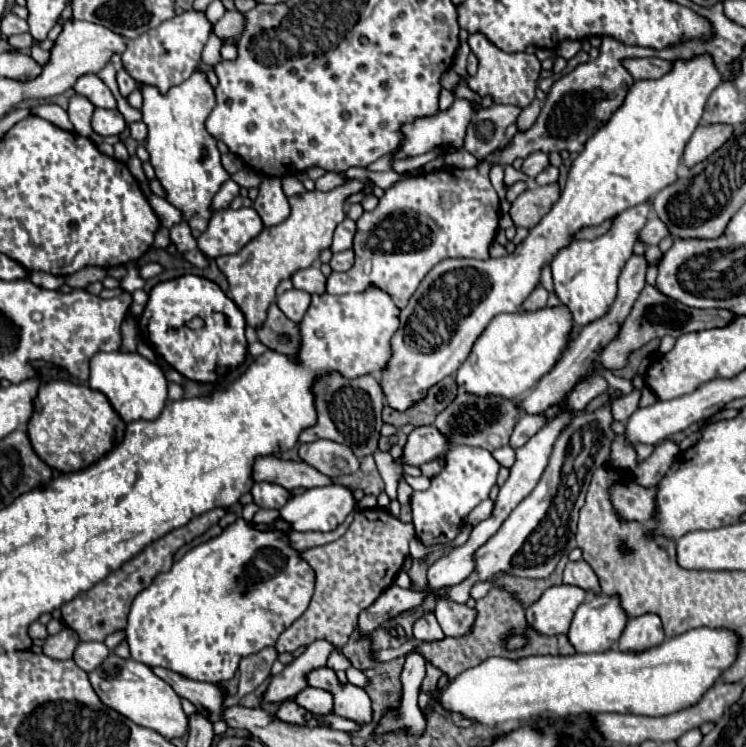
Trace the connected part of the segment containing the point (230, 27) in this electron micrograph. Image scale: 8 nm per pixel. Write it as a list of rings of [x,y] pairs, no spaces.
[[[227,10],[213,26],[213,34],[221,38],[223,44],[237,44],[245,30],[245,16],[239,10]]]

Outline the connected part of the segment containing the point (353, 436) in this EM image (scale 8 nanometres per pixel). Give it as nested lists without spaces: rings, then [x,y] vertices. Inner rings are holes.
[[[329,372],[325,376],[319,376],[313,382],[311,390],[315,396],[317,422],[299,434],[300,443],[305,443],[305,436],[311,434],[317,438],[327,438],[333,442],[347,444],[359,458],[373,454],[377,450],[379,430],[383,424],[383,420],[381,420],[383,390],[381,390],[381,384],[373,376],[345,378],[339,372]]]

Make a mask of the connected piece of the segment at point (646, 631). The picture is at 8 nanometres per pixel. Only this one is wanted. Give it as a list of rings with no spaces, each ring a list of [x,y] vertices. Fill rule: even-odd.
[[[649,612],[627,620],[619,648],[649,648],[649,644],[661,644],[661,640],[665,640],[661,618]]]

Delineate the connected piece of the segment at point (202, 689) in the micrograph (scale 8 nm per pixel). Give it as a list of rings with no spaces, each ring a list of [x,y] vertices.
[[[151,668],[155,676],[161,680],[169,682],[169,686],[181,696],[187,698],[189,702],[195,704],[199,712],[203,712],[211,722],[217,722],[221,718],[221,704],[223,696],[215,684],[199,682],[199,680],[189,680],[177,672],[169,672],[167,668]]]

